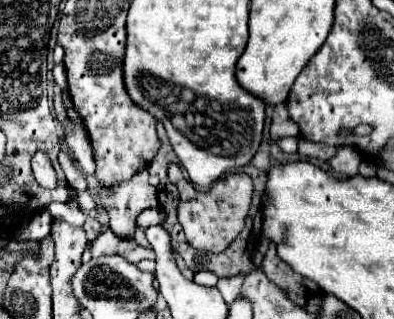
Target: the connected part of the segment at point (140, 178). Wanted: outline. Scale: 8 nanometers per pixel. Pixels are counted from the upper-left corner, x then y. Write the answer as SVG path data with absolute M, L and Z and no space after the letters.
M139 170L129 182L113 186L97 184L101 206L111 218L111 230L117 236L133 236L137 216L147 208L157 208L157 188L149 184L149 172Z

